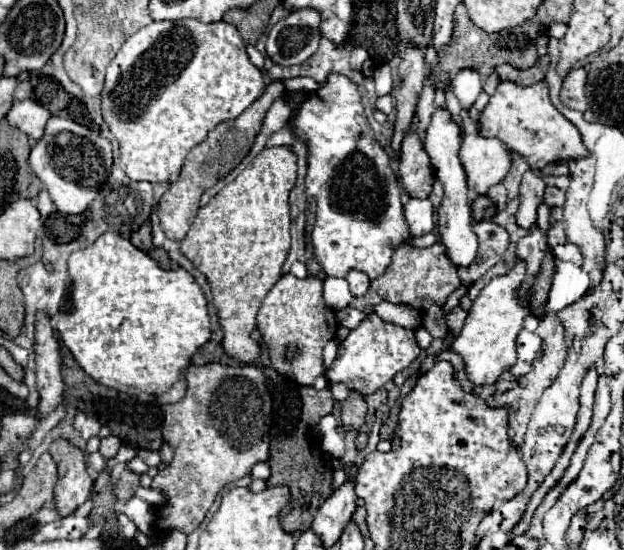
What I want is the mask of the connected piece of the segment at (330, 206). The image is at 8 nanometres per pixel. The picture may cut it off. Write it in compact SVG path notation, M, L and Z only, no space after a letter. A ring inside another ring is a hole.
M331 71L325 83L299 105L295 115L287 121L287 127L299 141L303 139L307 147L305 193L317 199L317 221L311 233L317 261L329 277L345 277L349 269L357 269L367 273L369 279L377 279L389 267L393 251L409 239L411 233L407 229L399 199L401 187L391 169L389 155L375 141L373 129L367 123L357 85L349 77Z

